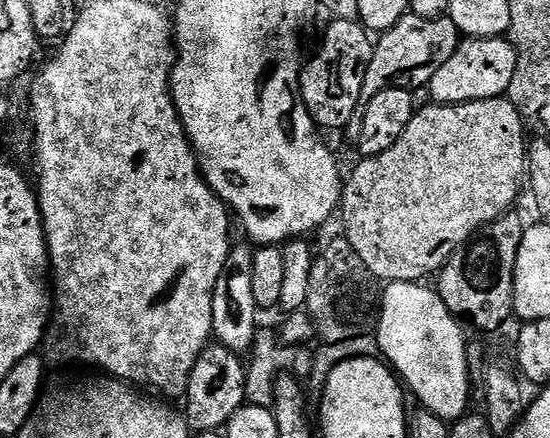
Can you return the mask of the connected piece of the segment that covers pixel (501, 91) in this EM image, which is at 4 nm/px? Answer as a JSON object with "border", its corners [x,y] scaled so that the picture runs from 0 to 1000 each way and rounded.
{"border":[[[924,84],[845,87],[833,103],[820,137],[813,137],[813,146],[805,146],[805,155],[798,155],[791,174],[784,174],[776,199],[780,221],[789,235],[804,242],[909,224],[924,208],[936,174],[938,144],[940,114]]]}

